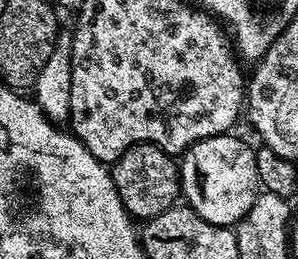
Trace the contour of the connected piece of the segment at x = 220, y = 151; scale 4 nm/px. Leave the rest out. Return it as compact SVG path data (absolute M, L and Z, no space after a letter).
M234 134L223 136L212 136L206 140L200 140L189 148L179 160L181 170L181 196L188 207L195 210L195 214L203 216L207 222L212 224L223 224L226 226L236 226L251 210L255 198L259 195L259 185L257 182L257 167L255 166L256 151L248 148L239 137Z

